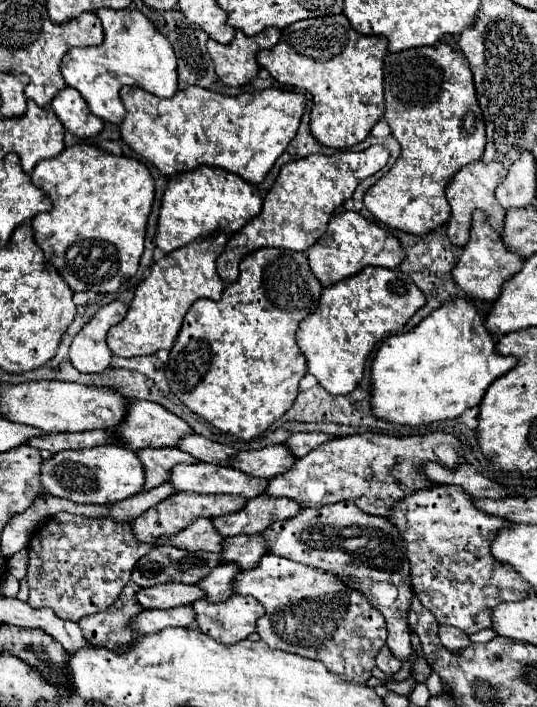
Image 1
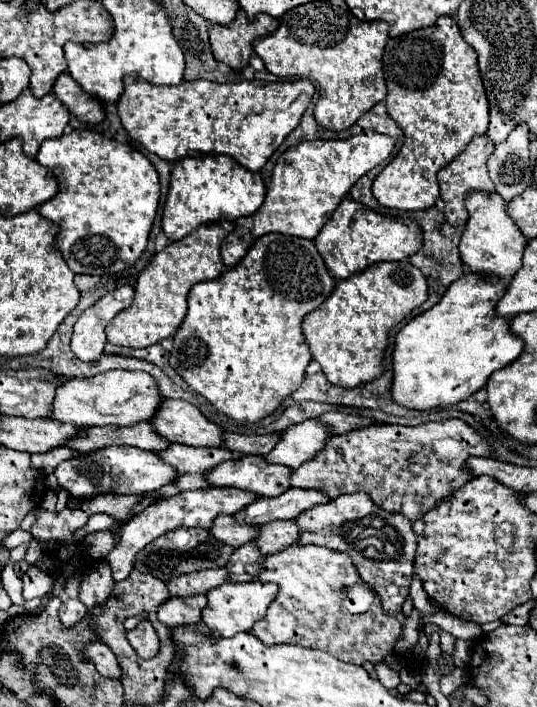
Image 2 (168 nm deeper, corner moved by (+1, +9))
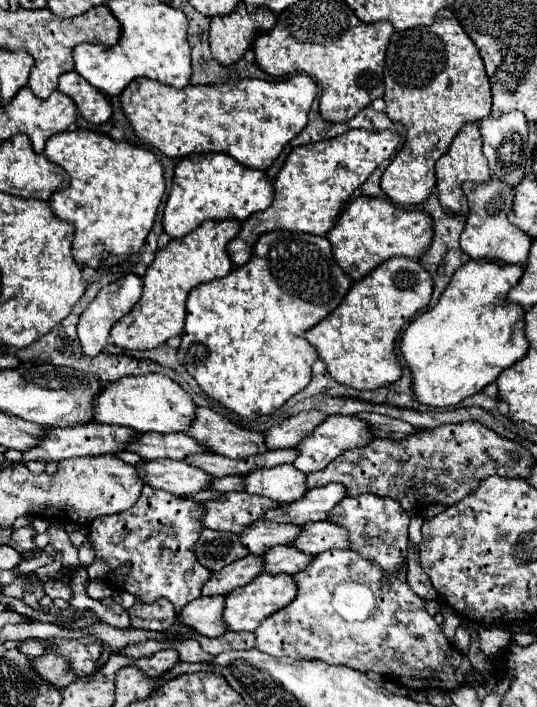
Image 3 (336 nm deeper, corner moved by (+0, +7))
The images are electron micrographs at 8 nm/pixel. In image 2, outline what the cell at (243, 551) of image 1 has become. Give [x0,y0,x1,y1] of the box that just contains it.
[257,520,301,556]

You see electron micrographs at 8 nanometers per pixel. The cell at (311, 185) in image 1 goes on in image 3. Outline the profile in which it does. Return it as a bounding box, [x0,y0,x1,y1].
[228,130,400,266]

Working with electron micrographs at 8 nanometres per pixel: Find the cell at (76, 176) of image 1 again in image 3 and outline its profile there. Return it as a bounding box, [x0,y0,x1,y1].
[44,130,166,268]

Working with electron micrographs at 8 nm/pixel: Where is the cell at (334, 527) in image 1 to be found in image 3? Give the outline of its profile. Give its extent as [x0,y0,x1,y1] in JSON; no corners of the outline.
[328,494,410,576]

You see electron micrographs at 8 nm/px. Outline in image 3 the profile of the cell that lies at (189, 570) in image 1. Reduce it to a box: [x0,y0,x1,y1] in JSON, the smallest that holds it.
[194,528,248,572]

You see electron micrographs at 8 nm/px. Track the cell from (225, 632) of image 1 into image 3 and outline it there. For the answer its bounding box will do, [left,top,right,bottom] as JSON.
[222,574,296,632]

